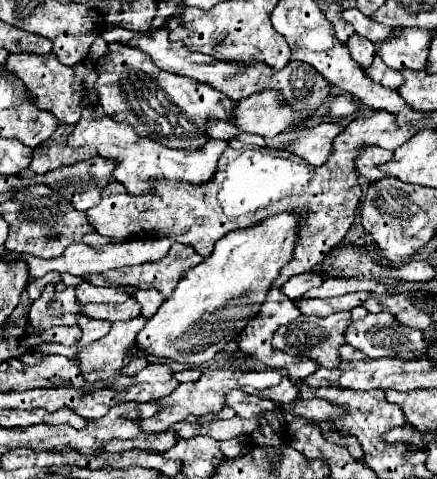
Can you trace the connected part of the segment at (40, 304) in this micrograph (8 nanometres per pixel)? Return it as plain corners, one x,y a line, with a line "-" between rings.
48,285
42,292
42,297
32,303
32,309
30,309
28,317
30,317
30,321
32,321
32,325
34,325
36,329
48,329
48,327
62,325
62,321
64,321
62,315
52,315
52,313
48,313
48,309
46,309
48,298
53,298
54,294
55,285

